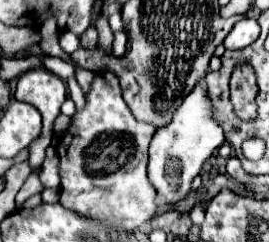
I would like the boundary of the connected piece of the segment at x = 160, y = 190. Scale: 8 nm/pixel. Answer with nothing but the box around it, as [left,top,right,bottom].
[148,85,224,205]

